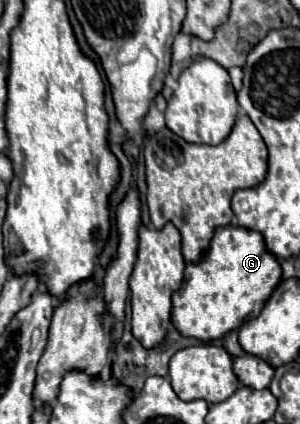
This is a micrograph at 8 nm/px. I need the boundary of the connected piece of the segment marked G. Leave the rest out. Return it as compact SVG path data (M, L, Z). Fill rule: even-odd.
M219 227L199 265L185 267L181 289L173 295L173 325L181 335L201 341L221 339L225 333L239 329L249 317L257 317L279 285L283 269L277 257L267 249L263 235L245 227Z

